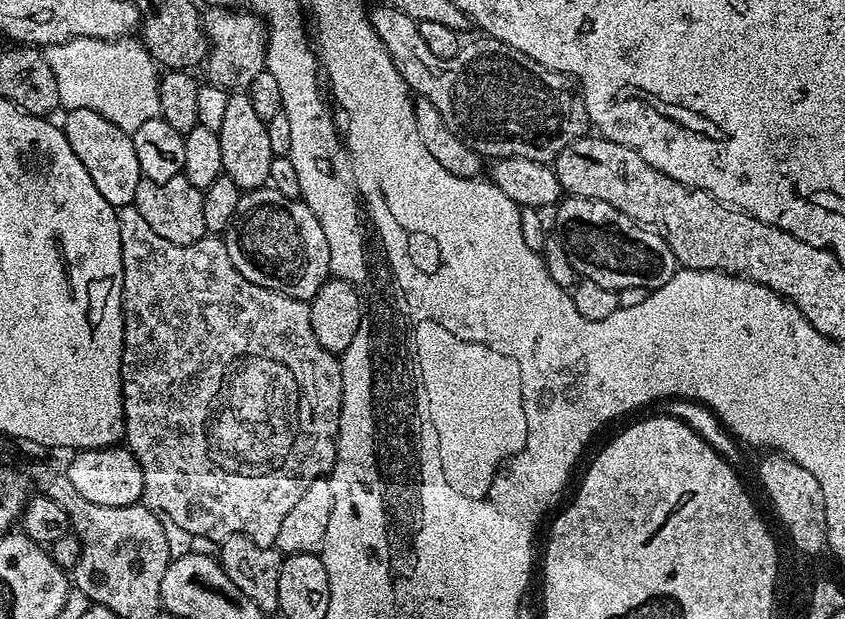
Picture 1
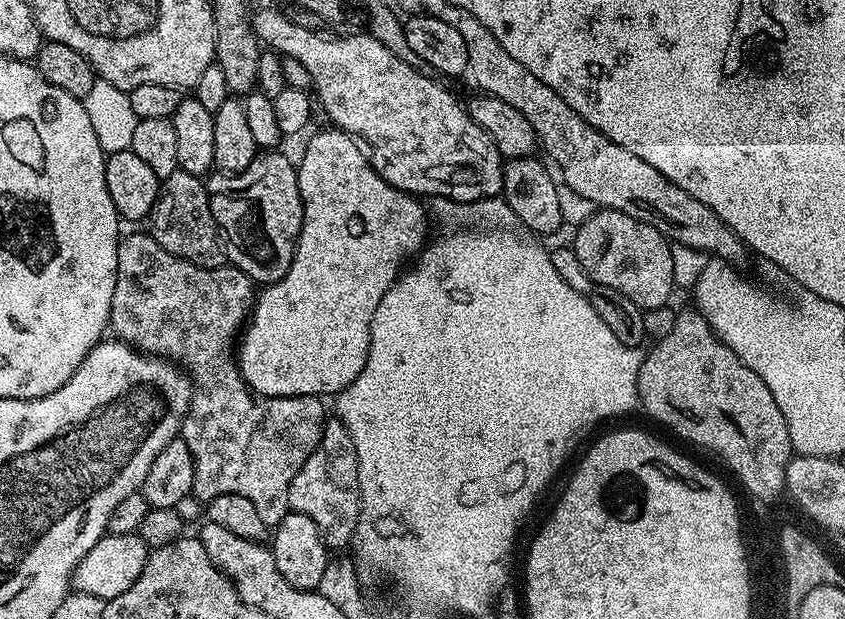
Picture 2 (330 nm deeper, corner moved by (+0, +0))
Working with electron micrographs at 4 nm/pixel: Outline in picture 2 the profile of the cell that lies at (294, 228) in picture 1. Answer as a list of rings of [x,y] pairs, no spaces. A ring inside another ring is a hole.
[[[280,150],[261,151],[254,162],[246,166],[246,170],[231,174],[212,174],[206,180],[210,210],[212,217],[216,219],[216,227],[226,241],[227,259],[260,286],[278,282],[290,270],[296,240],[302,230],[304,207],[302,194],[298,190],[297,165],[293,161],[291,164],[282,153]]]

